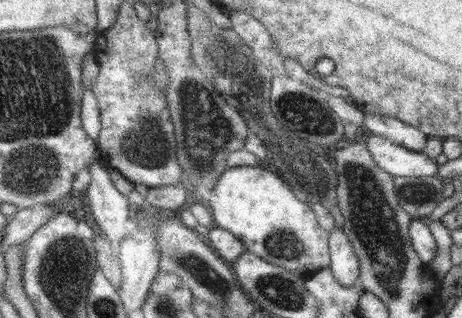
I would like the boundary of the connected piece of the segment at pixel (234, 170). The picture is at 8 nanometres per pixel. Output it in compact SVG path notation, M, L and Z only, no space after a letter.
M248 165L226 168L204 204L212 211L215 226L239 239L254 256L305 277L329 265L330 232L317 224L309 204L297 200L289 184L273 169Z

